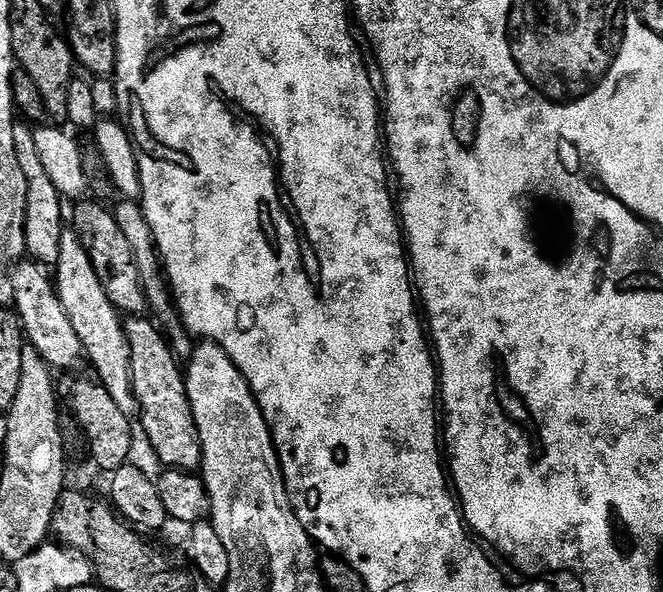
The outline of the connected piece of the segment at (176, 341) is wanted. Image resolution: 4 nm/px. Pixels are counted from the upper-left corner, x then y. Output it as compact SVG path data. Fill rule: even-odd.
M121 199L117 208L113 209L113 216L118 222L119 230L130 242L133 250L133 260L140 271L140 288L144 292L144 303L147 311L150 310L151 319L155 321L159 329L172 348L177 358L187 358L192 355L194 347L193 337L180 319L180 312L176 309L171 288L168 287L167 279L162 271L160 254L156 251L156 239L146 222L143 207L135 199Z

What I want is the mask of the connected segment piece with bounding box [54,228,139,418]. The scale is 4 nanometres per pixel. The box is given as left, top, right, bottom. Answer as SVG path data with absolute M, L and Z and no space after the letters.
M65 229L61 234L60 254L54 267L56 292L81 340L85 357L87 360L89 358L97 372L95 372L97 379L106 386L111 398L130 418L139 411L139 406L132 390L129 344L127 344L121 315L105 294L102 281L77 233L73 229Z

